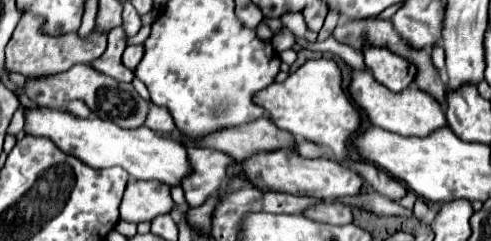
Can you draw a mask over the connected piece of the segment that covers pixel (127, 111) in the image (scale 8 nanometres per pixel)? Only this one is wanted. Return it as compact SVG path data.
M73 65L69 71L63 71L63 73L29 79L25 93L35 103L47 105L49 109L65 109L65 105L75 99L85 101L91 113L95 113L95 117L111 121L123 129L135 129L135 127L145 125L145 119L149 115L149 101L145 101L131 83L115 81L113 77L99 73L91 65Z

